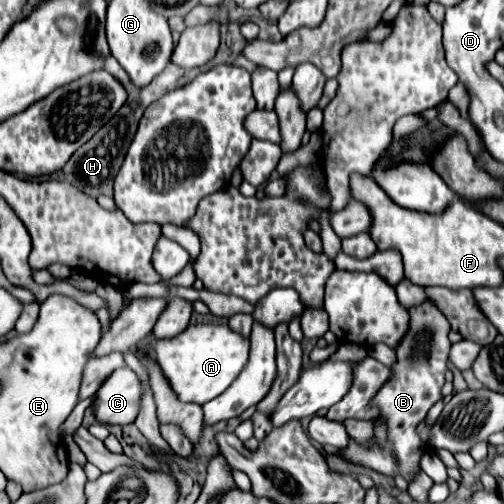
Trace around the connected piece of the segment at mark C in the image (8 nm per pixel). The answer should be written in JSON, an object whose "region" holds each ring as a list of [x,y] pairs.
{"region":[[[124,367],[114,371],[94,399],[94,411],[104,425],[128,425],[136,421],[142,399],[140,377]]]}

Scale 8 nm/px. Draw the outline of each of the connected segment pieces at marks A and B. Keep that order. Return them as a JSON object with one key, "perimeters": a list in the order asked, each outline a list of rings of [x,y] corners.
{"perimeters":[[[[226,321],[188,325],[180,335],[156,341],[156,361],[172,383],[172,389],[178,393],[178,399],[198,405],[222,395],[246,367],[248,355],[250,339],[234,331]]],[[[426,297],[416,307],[408,307],[408,313],[410,325],[394,349],[396,363],[390,367],[392,375],[370,403],[372,407],[378,407],[380,413],[376,423],[386,423],[386,441],[384,445],[378,445],[376,435],[372,435],[372,439],[366,445],[360,445],[350,437],[350,443],[346,449],[340,451],[340,457],[352,465],[368,467],[392,479],[402,475],[410,483],[420,471],[420,457],[424,453],[424,443],[420,443],[420,435],[416,435],[416,431],[430,407],[442,399],[442,387],[446,383],[448,371],[446,361],[452,343],[448,339],[450,323],[444,317],[444,313],[436,307],[436,303],[432,303],[432,299]]]]}

